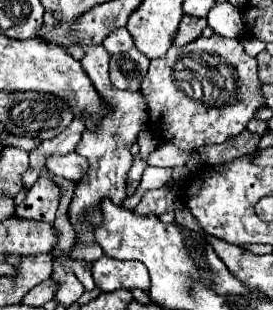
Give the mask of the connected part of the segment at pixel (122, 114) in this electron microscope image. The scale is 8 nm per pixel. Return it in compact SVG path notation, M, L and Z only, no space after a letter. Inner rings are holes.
M86 45L84 47L84 59L82 67L92 79L98 95L108 107L108 113L96 123L96 129L90 131L86 129L82 135L82 141L76 147L76 153L84 155L90 163L90 173L82 177L82 181L76 183L76 191L68 209L70 223L76 231L76 245L94 245L94 231L102 223L102 211L100 205L104 199L114 201L114 205L120 205L126 199L126 177L132 167L132 153L130 147L136 143L136 137L142 129L148 125L148 113L146 113L146 103L140 93L132 91L120 91L114 89L114 85L108 79L108 61L110 53L102 45Z

